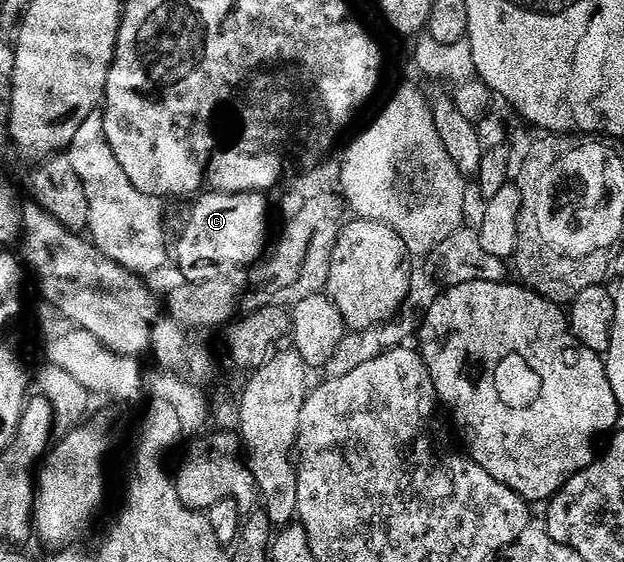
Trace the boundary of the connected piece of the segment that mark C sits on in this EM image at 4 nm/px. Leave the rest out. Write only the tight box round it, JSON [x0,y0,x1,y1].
[173,188,267,281]

